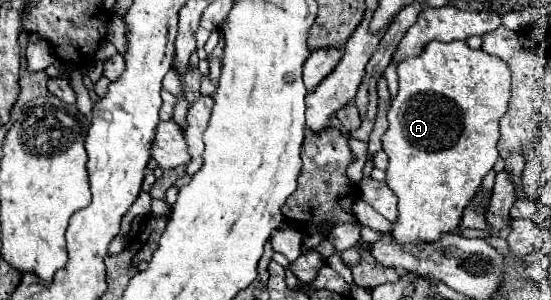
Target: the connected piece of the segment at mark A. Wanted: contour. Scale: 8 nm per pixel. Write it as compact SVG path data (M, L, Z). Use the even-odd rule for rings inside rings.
M431 41L417 57L403 59L397 75L399 91L391 101L389 129L381 139L383 151L389 155L387 185L399 199L399 219L391 233L403 245L437 241L441 233L459 227L463 209L499 159L499 121L509 109L511 69L503 59L483 53L483 49L471 49L467 41Z

